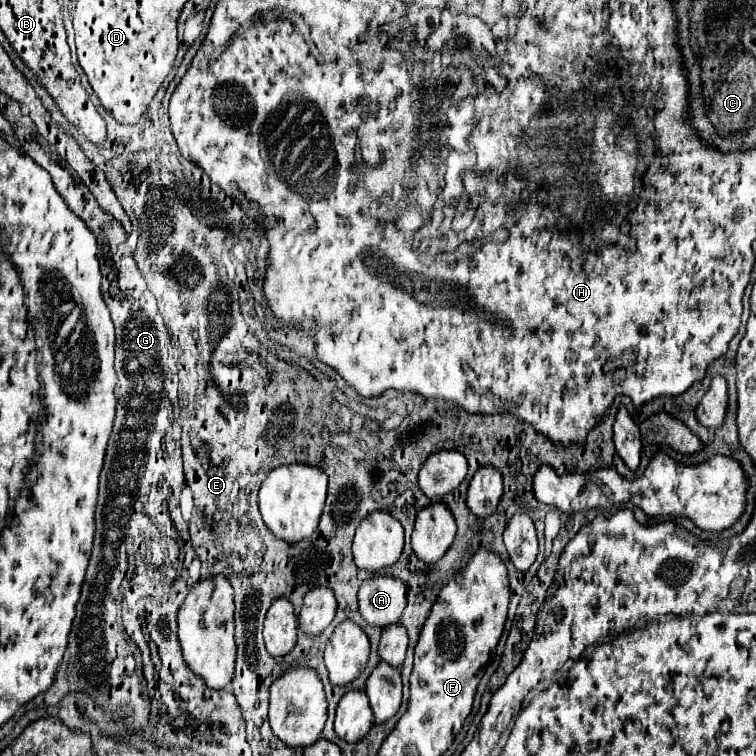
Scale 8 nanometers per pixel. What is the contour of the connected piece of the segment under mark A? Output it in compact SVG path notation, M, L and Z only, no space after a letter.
M386 575L366 579L358 591L358 605L362 617L370 625L386 627L398 623L406 607L406 593L402 593L402 581Z

